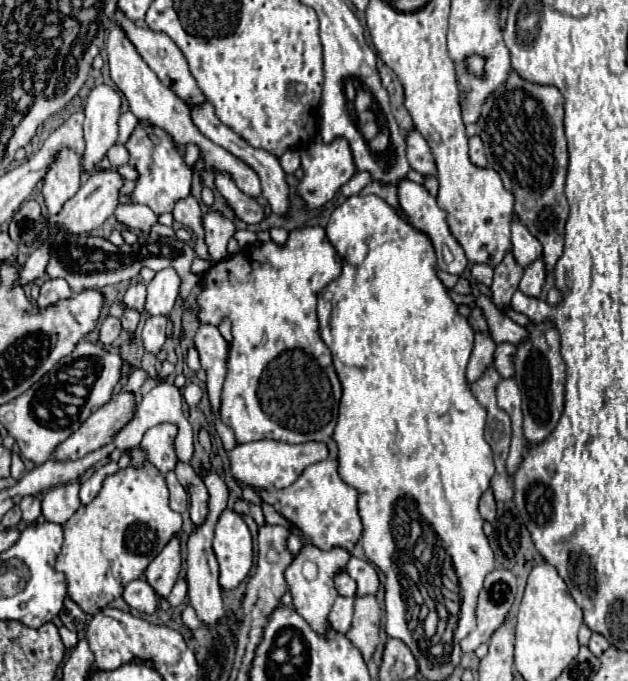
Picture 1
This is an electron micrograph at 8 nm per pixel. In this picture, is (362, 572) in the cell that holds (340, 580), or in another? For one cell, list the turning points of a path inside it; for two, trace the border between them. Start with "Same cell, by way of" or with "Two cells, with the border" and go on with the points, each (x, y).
Two cells, with the border (347, 572), (347, 574), (349, 574), (349, 576), (351, 576), (352, 579), (355, 579), (357, 585), (356, 597)

